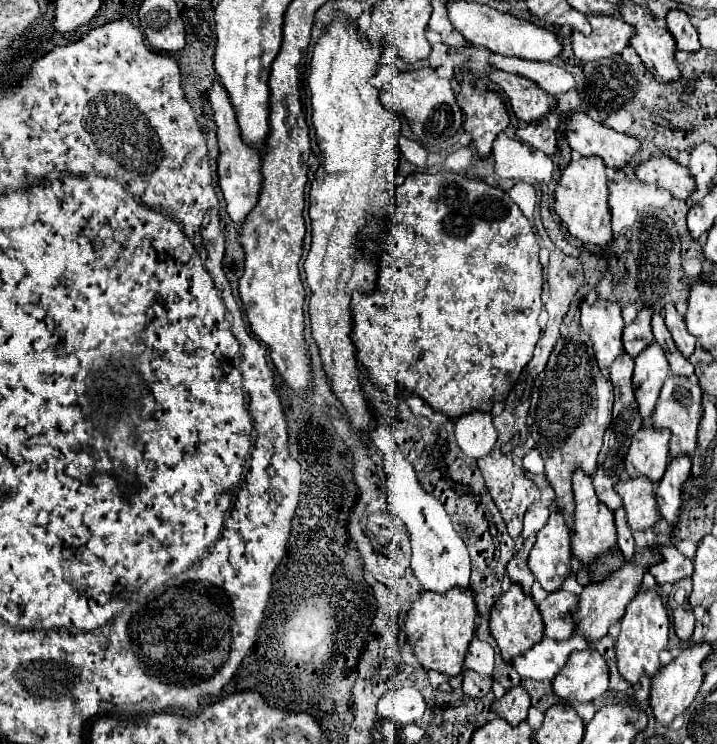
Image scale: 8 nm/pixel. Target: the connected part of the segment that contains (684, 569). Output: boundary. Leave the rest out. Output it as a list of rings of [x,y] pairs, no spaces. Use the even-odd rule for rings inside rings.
[[[660,547],[660,553],[662,561],[648,569],[658,585],[676,583],[684,577],[692,577],[692,561],[684,557],[676,547]]]

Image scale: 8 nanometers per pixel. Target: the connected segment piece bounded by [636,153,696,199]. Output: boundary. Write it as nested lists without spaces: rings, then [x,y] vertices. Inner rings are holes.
[[[662,153],[640,163],[636,167],[636,177],[642,183],[668,189],[678,199],[686,199],[696,189],[696,181],[690,171]]]

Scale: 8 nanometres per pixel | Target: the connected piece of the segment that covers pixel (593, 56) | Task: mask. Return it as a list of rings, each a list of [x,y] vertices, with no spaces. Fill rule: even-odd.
[[[588,15],[592,33],[586,37],[580,31],[572,31],[572,49],[580,61],[597,61],[611,58],[628,45],[634,29],[620,17],[608,15]]]

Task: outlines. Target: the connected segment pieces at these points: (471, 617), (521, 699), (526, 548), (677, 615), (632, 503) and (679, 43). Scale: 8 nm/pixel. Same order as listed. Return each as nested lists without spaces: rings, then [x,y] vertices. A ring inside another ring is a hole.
[[[454,587],[442,595],[422,591],[418,601],[414,601],[406,611],[404,621],[404,635],[412,645],[416,661],[424,669],[434,669],[452,677],[458,675],[464,667],[464,651],[468,651],[468,643],[476,629],[476,615],[478,611],[470,587]]]
[[[512,687],[504,693],[502,699],[496,699],[492,703],[492,711],[498,713],[498,717],[506,719],[510,725],[518,725],[526,719],[530,707],[530,695],[524,687]]]
[[[530,535],[530,537],[524,541],[522,549],[508,561],[508,567],[506,567],[508,573],[510,573],[512,583],[522,585],[522,587],[524,587],[524,593],[530,593],[530,587],[532,587],[532,583],[534,583],[534,575],[532,575],[532,571],[528,569],[528,553],[530,553],[532,545],[534,545],[534,535]]]
[[[678,605],[676,609],[672,609],[672,623],[674,623],[674,631],[680,637],[680,641],[688,641],[692,637],[694,613],[690,607]]]
[[[648,479],[618,481],[614,491],[624,501],[624,511],[630,529],[646,531],[658,519],[658,505],[654,499],[654,485]]]
[[[670,11],[666,15],[666,25],[670,29],[670,33],[676,39],[676,49],[680,51],[698,51],[700,43],[698,43],[698,33],[690,23],[690,17],[684,11]]]

